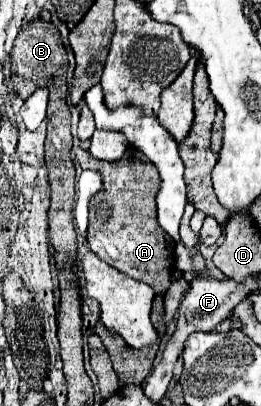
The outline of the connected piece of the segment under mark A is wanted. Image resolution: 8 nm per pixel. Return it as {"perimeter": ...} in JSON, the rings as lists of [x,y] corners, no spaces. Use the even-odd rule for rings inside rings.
{"perimeter":[[[77,150],[77,160],[81,168],[99,170],[103,174],[105,188],[95,194],[89,204],[89,232],[87,242],[91,250],[119,272],[149,284],[155,294],[165,294],[171,284],[173,264],[175,264],[175,242],[157,222],[157,192],[161,188],[161,178],[151,160],[143,160],[137,152],[129,150],[125,158],[117,162],[101,162],[89,156],[87,150]]]}

